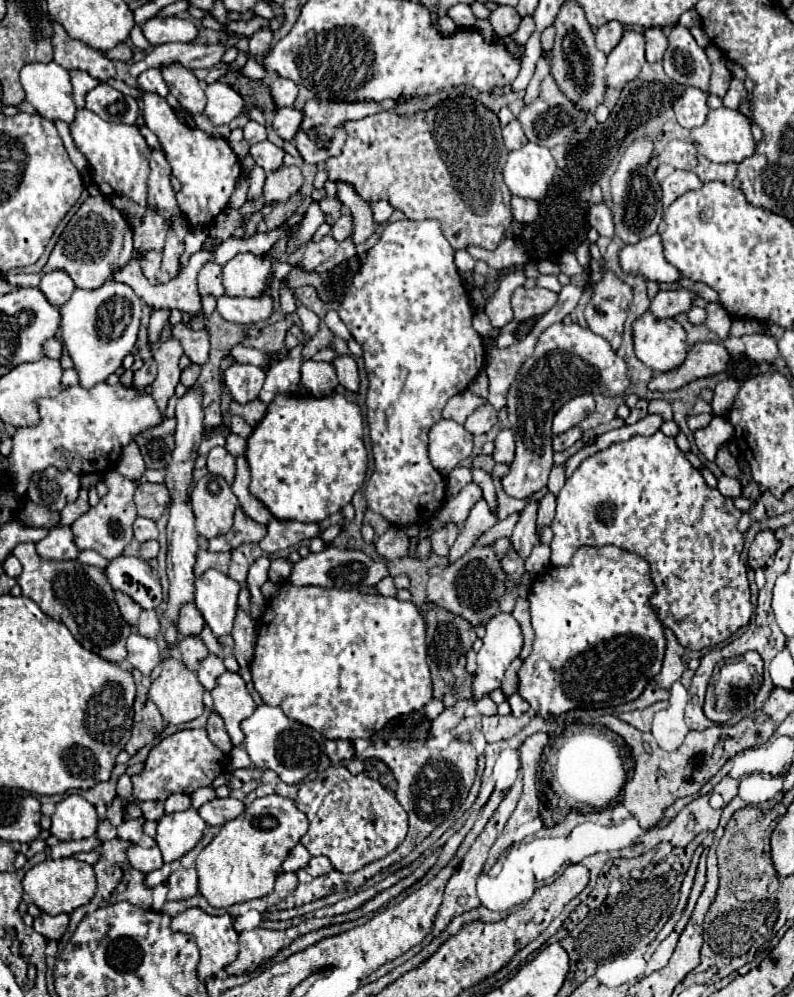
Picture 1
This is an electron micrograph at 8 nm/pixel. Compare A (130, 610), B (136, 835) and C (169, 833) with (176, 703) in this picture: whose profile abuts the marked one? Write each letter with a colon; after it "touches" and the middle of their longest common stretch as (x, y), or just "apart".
A: apart
B: apart
C: apart

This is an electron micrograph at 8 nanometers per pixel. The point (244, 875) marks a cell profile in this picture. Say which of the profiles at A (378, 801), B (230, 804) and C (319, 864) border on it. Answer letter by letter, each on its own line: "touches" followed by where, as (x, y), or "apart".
A: touches (305, 814)
B: touches (235, 817)
C: apart

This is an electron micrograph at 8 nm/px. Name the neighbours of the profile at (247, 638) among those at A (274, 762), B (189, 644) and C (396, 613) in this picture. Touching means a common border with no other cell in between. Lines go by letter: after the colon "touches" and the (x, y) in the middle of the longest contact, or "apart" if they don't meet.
A: apart
B: apart
C: touches (255, 643)

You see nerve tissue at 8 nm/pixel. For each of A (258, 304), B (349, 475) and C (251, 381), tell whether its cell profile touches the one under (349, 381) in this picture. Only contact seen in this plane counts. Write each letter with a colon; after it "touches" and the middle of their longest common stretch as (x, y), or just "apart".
A: apart
B: touches (345, 388)
C: apart

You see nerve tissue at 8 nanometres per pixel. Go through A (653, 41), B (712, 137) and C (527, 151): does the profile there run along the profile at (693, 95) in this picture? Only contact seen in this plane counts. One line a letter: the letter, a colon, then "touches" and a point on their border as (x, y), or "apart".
A: apart
B: touches (703, 123)
C: apart

